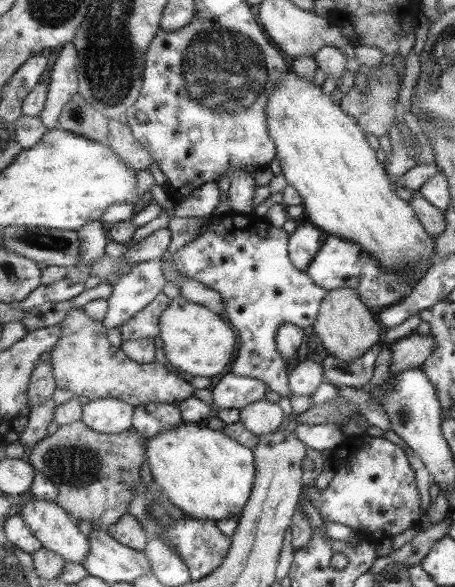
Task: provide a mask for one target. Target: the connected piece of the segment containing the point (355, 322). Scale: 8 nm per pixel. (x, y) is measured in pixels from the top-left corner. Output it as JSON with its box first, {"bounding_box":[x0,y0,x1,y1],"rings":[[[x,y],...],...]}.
{"bounding_box":[312,287,383,362],"rings":[[[348,287],[328,291],[328,298],[322,303],[319,318],[312,326],[327,353],[345,362],[353,362],[367,354],[379,344],[383,334],[383,325],[378,324],[374,312],[361,297],[363,296],[356,289]]]}

